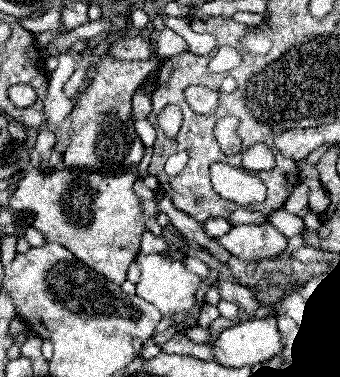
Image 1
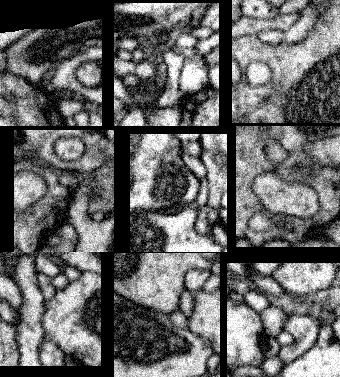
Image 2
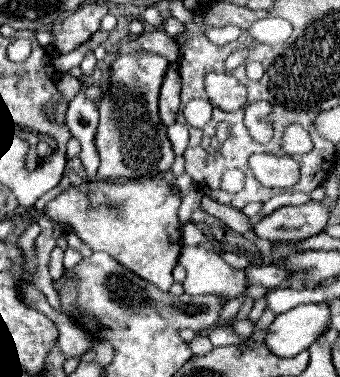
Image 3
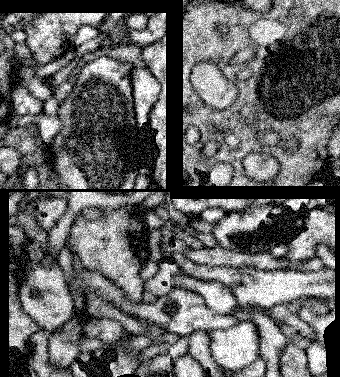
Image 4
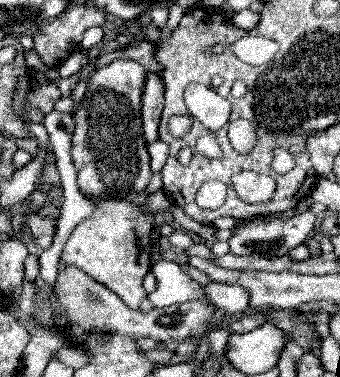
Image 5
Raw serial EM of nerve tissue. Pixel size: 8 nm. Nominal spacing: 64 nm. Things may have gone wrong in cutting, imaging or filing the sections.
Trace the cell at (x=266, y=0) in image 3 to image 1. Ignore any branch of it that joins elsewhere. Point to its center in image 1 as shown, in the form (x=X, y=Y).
(x=251, y=20)

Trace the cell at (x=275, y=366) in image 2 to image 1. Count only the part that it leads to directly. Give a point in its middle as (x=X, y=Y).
(x=197, y=334)

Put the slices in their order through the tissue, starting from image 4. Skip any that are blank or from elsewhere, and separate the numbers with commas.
4, 5, 3, 1, 2

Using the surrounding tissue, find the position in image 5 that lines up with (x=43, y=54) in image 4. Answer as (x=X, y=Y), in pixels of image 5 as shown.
(x=50, y=58)

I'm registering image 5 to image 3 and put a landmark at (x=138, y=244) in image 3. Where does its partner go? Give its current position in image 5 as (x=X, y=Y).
(x=113, y=255)

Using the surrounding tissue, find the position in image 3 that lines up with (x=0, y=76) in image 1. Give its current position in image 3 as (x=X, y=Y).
(x=25, y=93)

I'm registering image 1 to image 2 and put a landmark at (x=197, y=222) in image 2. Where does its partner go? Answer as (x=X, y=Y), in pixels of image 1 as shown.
(x=139, y=182)

